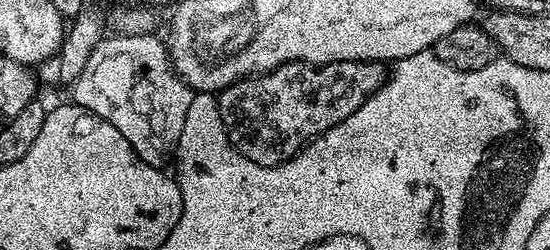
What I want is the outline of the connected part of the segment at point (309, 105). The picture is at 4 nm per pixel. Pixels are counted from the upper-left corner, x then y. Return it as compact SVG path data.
M337 60L331 64L282 64L270 72L248 76L217 93L220 118L232 146L244 158L260 166L276 166L301 152L310 141L324 134L355 110L386 81L387 69L377 60Z

